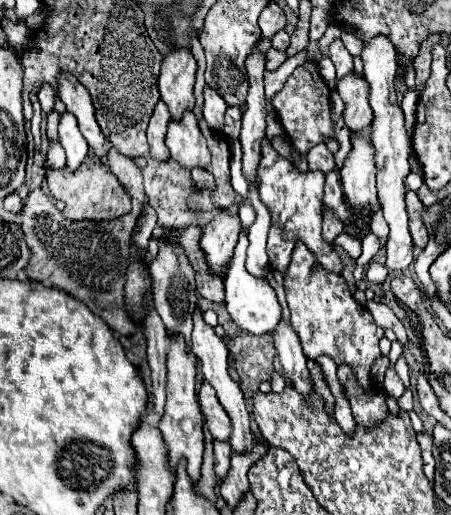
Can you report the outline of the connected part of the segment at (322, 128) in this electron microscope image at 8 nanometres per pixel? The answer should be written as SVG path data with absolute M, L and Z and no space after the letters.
M304 63L294 69L294 73L288 77L286 85L282 91L278 91L272 97L272 105L276 109L276 115L290 137L292 147L300 153L300 159L306 159L310 147L324 143L326 139L336 139L334 135L334 121L332 121L332 111L330 111L330 89L320 77L318 69L314 63Z

